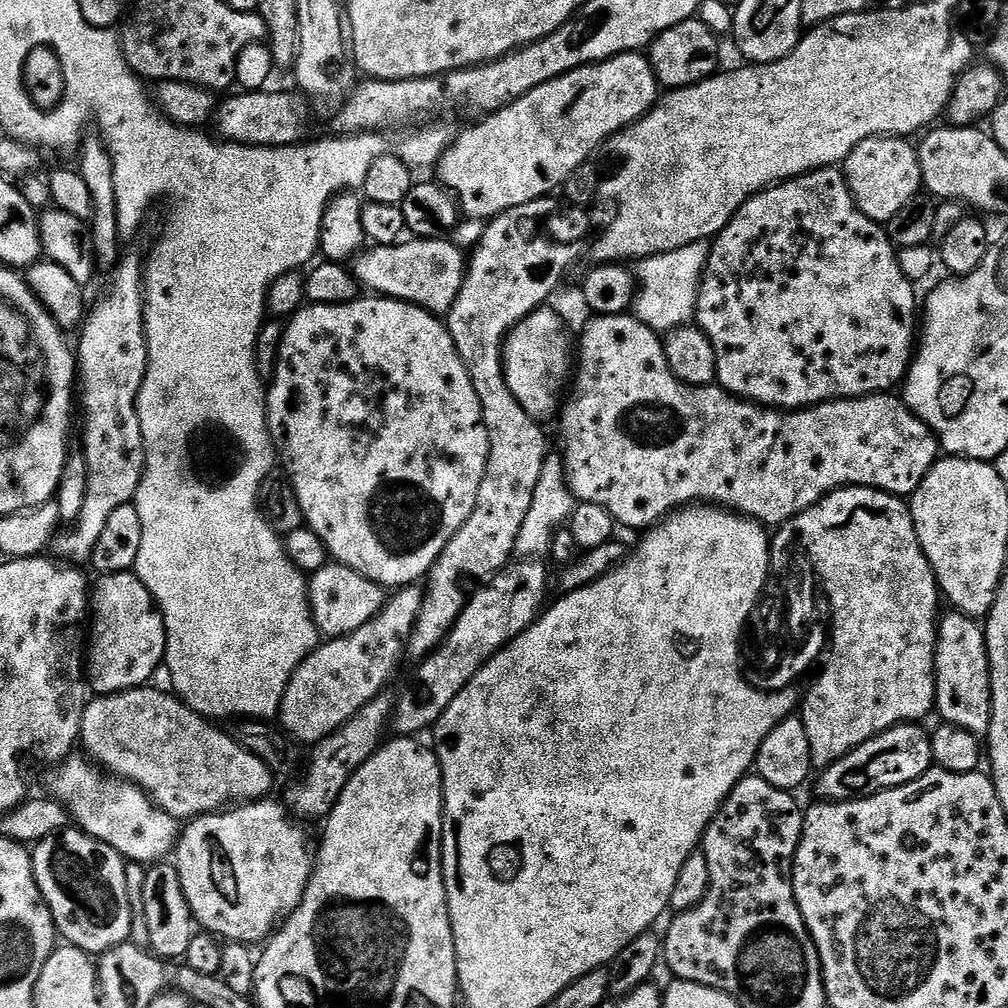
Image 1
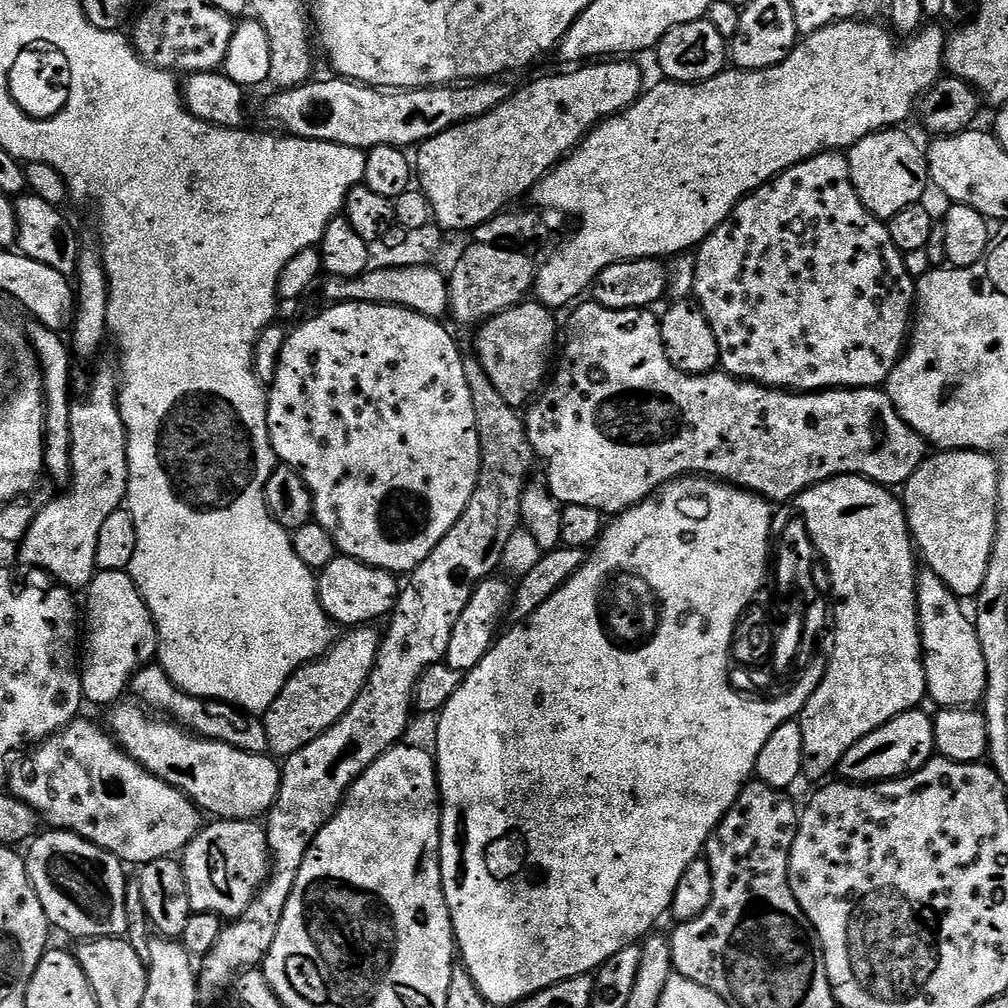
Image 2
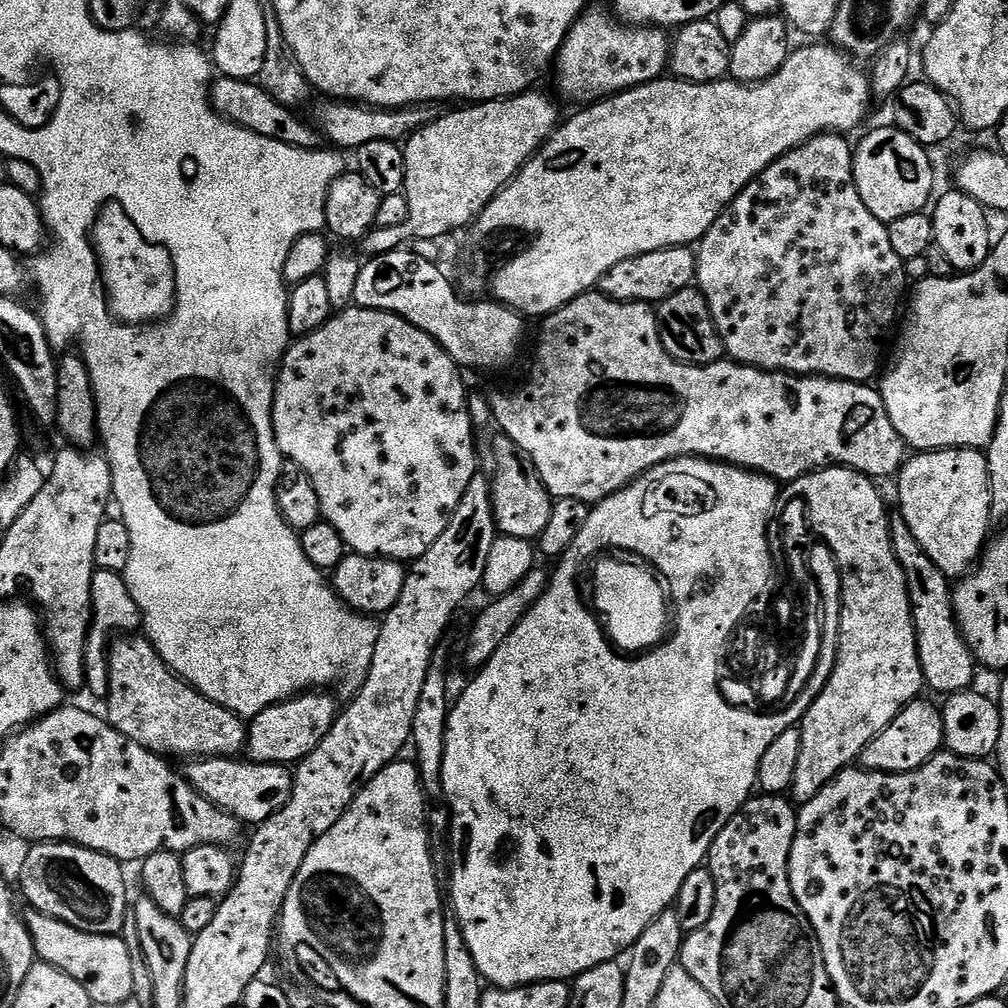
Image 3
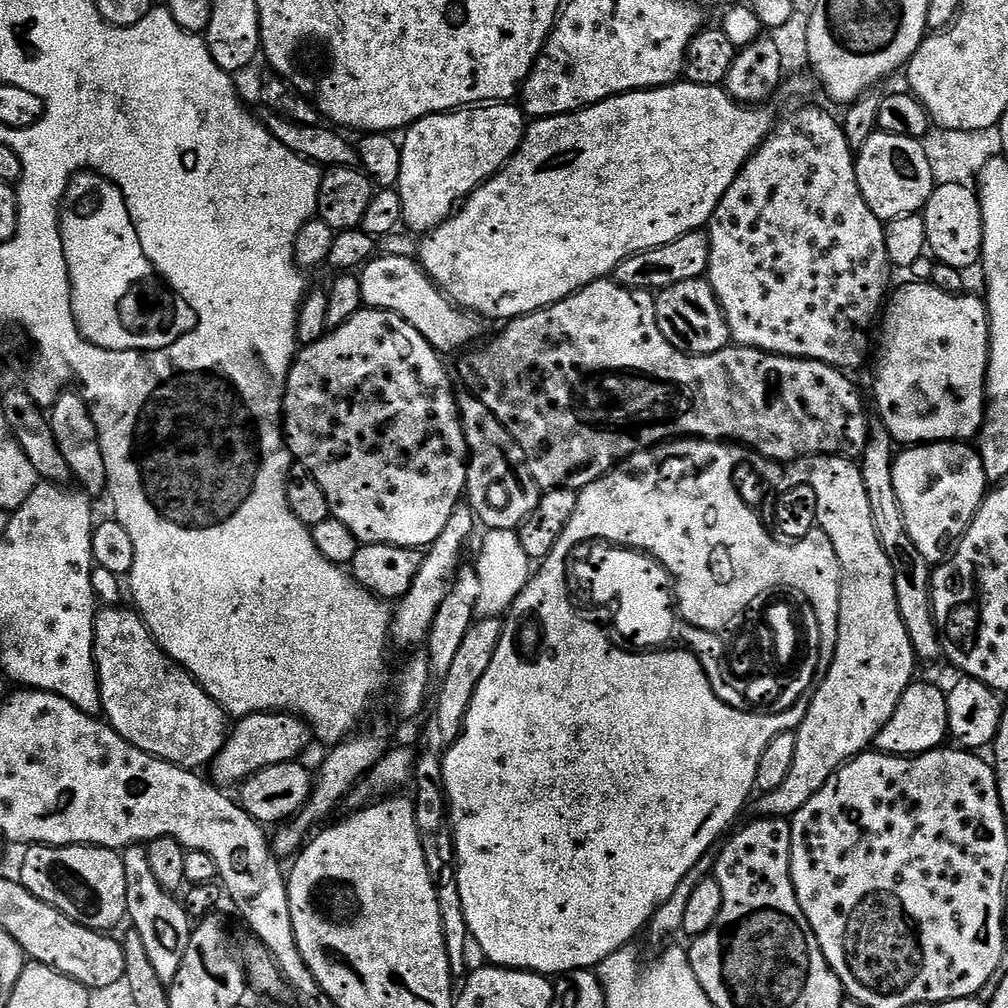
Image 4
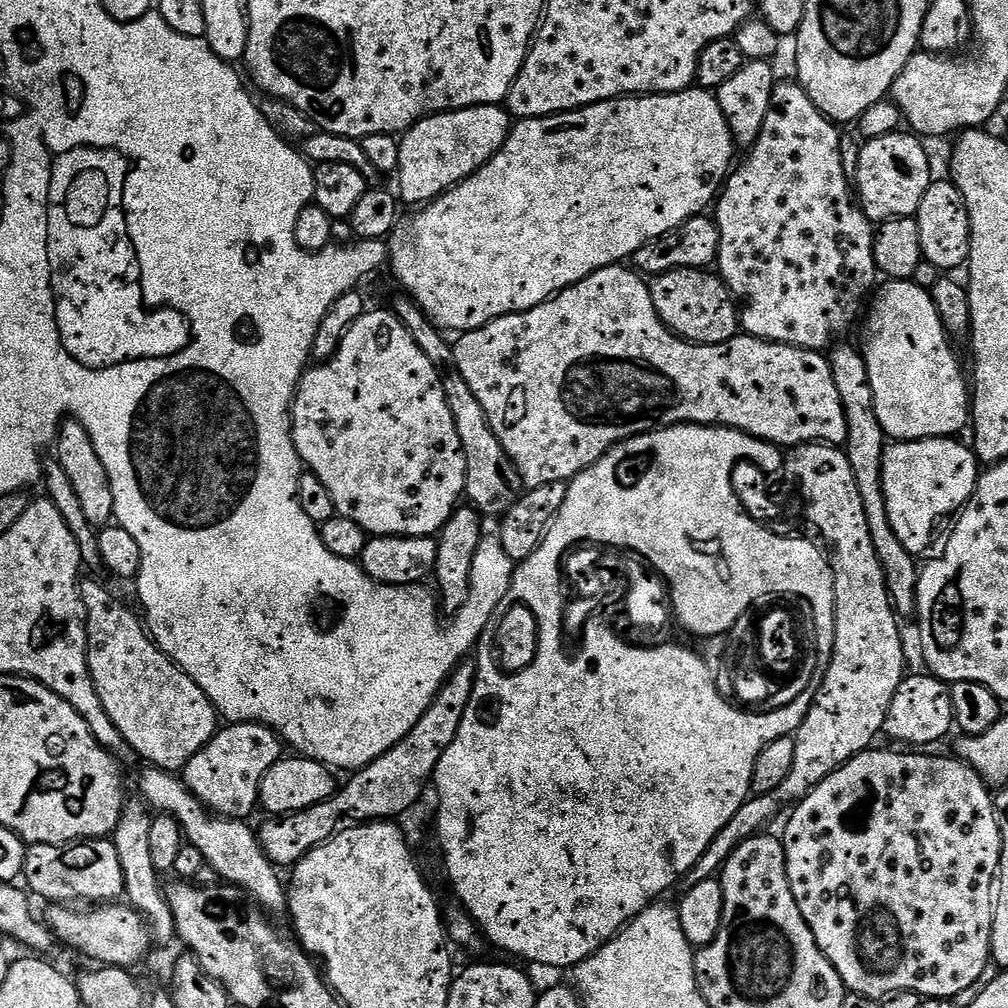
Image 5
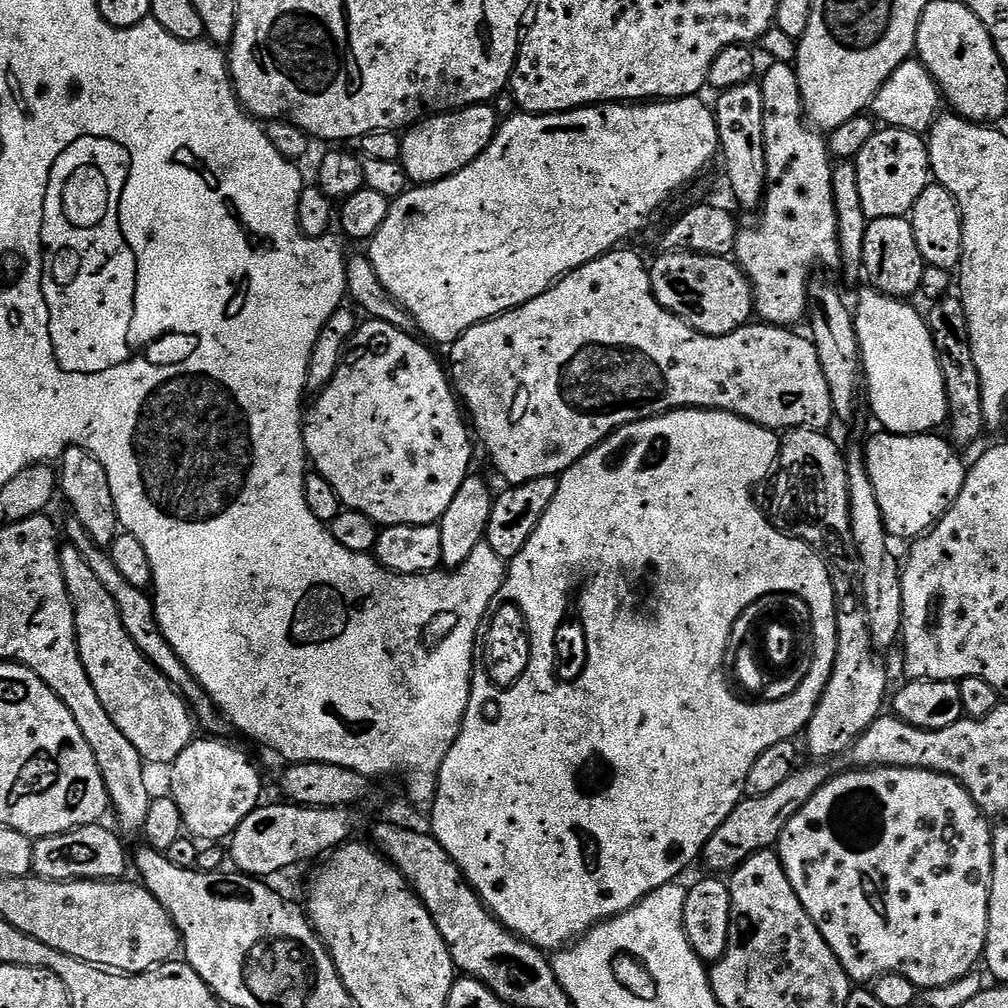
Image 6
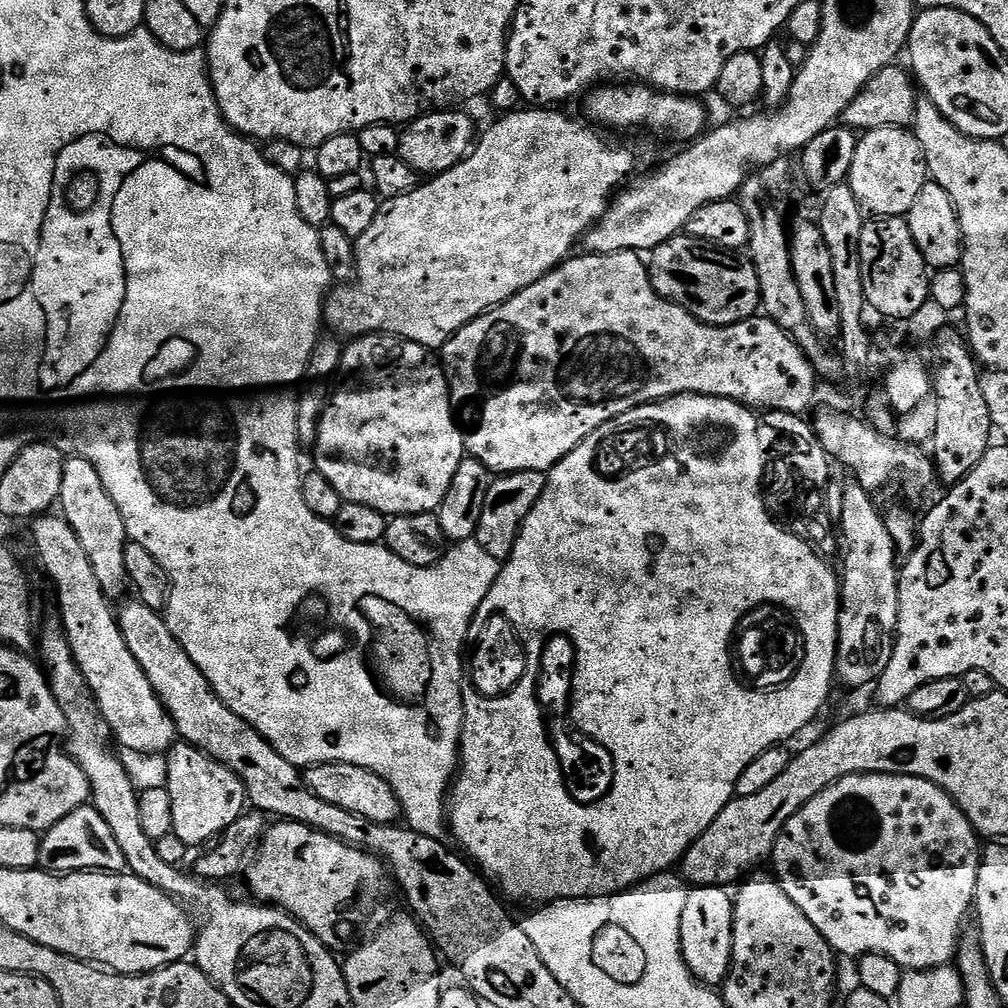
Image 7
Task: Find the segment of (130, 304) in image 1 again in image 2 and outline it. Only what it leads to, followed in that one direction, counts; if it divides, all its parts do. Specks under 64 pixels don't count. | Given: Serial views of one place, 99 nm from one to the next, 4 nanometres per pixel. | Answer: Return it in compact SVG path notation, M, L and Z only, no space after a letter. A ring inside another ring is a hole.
M104 368L92 380L88 393L77 399L70 410L70 462L71 477L61 496L56 496L44 509L33 515L30 530L18 545L20 560L32 568L45 568L57 585L69 590L87 589L97 573L96 551L98 530L110 514L121 511L128 494L128 435L118 405L118 376L115 371Z

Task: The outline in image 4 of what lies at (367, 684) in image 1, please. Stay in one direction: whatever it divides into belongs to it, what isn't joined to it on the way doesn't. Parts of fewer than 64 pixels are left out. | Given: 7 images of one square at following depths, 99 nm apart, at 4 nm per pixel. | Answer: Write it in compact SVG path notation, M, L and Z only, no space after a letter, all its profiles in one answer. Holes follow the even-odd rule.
M259 712L241 716L229 731L228 741L222 746L222 750L212 759L211 779L220 786L239 786L270 766L299 761L300 751L308 744L308 736L310 740L308 725L300 717L287 712Z

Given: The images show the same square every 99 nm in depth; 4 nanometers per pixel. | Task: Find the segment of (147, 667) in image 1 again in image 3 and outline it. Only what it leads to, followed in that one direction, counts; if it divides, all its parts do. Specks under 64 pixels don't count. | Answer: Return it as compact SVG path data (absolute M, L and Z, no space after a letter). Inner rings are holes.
M97 569L92 573L92 627L88 631L86 650L84 651L85 689L100 698L107 697L109 690L108 648L110 637L137 631L143 620L137 603L130 594L128 584L121 573Z

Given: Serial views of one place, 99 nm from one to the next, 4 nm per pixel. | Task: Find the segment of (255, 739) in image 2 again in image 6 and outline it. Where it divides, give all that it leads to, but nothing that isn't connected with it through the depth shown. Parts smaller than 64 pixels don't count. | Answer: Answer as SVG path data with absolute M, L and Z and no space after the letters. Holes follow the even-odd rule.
M69 543L60 549L62 578L74 606L76 645L82 658L82 666L90 677L90 686L98 693L98 702L106 706L110 722L126 734L127 740L149 765L171 766L190 746L198 732L198 724L188 707L184 695L159 672L151 662L130 642L122 618L118 618L118 606L102 582L90 570L86 558Z

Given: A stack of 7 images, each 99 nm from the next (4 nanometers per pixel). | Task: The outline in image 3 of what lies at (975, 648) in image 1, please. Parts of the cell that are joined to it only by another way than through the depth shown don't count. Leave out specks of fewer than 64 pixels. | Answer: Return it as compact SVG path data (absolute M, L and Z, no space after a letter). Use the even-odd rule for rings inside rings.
M893 515L889 519L888 525L890 526L890 538L894 546L894 554L906 574L906 586L912 607L912 621L916 631L918 658L922 666L925 685L929 689L933 688L936 692L944 692L943 694L971 689L973 687L972 679L976 676L976 668L978 669L978 661L968 649L968 644L964 641L964 636L956 621L954 606L952 605L953 585L950 583L949 577L944 576L942 570L938 570L938 566L934 566L934 562L930 562L930 554L926 554L926 550L922 550L922 546L918 546L918 538L914 538L914 534L910 534L910 526L906 526L903 516Z

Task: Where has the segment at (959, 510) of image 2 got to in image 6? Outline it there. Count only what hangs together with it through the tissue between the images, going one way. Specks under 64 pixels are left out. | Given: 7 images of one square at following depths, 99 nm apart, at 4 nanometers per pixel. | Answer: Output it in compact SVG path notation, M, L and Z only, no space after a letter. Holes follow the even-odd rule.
M877 431L877 436L869 435L864 450L864 461L868 464L870 482L874 482L874 494L878 494L878 506L882 510L884 525L889 537L915 541L932 531L932 528L954 506L958 494L962 494L966 464L960 461L955 447L940 434L923 436L895 436L892 432Z

